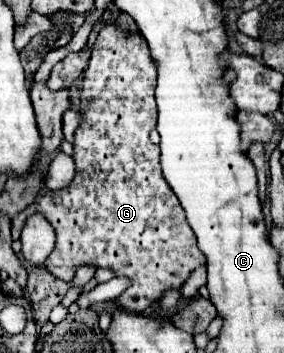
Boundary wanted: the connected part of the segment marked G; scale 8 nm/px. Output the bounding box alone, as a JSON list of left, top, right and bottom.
[39,23,205,313]

